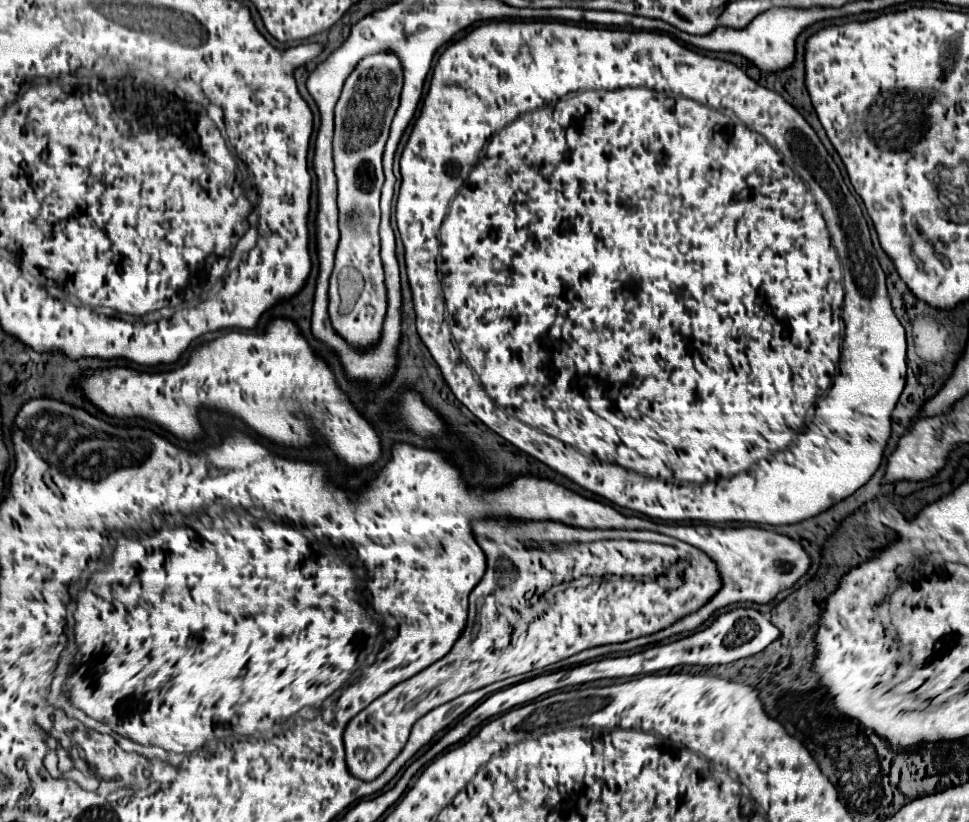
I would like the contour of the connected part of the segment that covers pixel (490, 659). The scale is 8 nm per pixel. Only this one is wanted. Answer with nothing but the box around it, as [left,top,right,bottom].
[344,520,720,780]

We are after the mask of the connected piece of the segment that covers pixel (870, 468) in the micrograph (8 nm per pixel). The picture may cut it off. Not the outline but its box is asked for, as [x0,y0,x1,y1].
[396,20,906,526]

